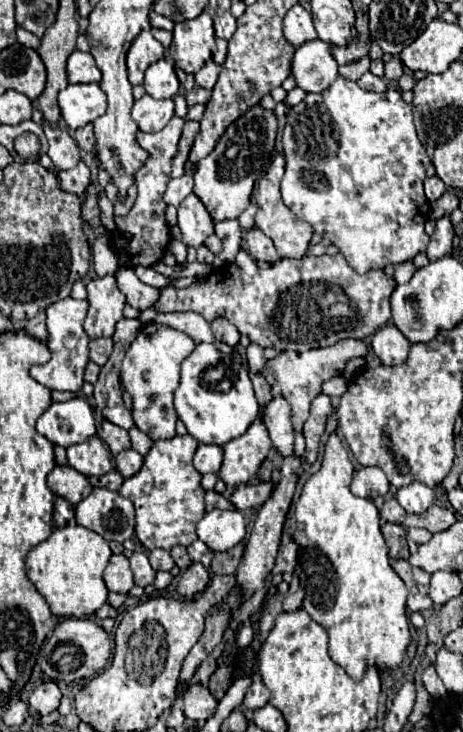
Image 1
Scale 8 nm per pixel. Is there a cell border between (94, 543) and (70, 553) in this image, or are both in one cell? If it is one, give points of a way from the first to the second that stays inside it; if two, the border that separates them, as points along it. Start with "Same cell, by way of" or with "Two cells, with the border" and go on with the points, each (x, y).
Same cell, by way of (82, 546)

